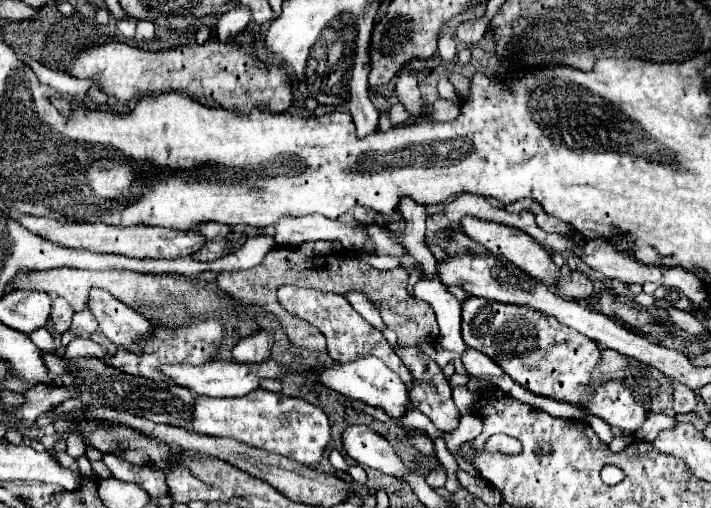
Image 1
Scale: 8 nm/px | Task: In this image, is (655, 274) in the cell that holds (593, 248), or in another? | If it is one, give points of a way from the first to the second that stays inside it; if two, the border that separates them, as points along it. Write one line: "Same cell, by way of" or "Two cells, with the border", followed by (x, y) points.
Same cell, by way of (623, 265)

